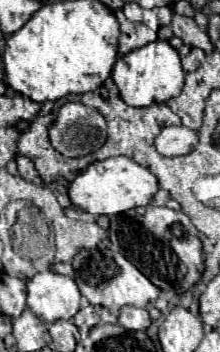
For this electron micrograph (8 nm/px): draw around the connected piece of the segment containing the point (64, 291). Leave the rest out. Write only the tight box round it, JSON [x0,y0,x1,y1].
[27,271,81,325]

